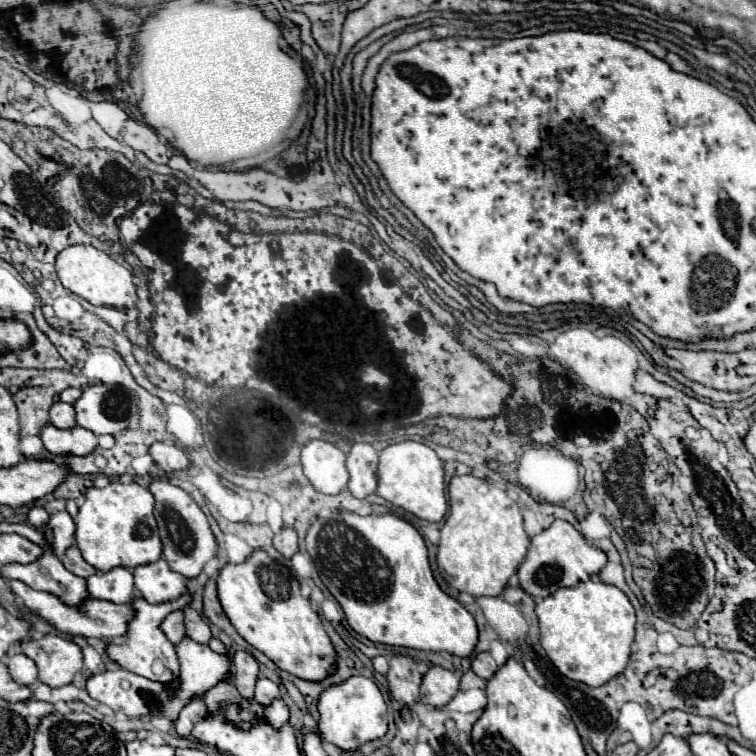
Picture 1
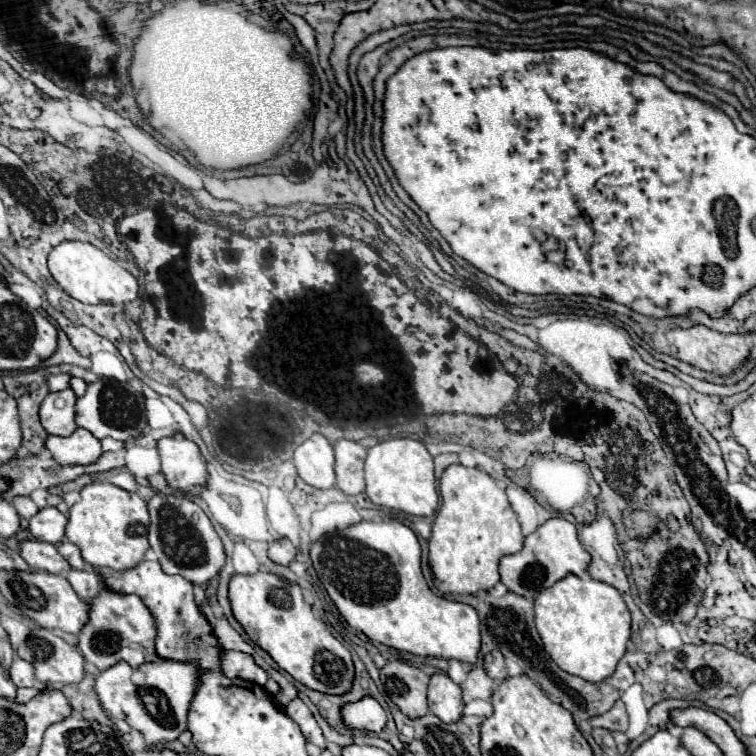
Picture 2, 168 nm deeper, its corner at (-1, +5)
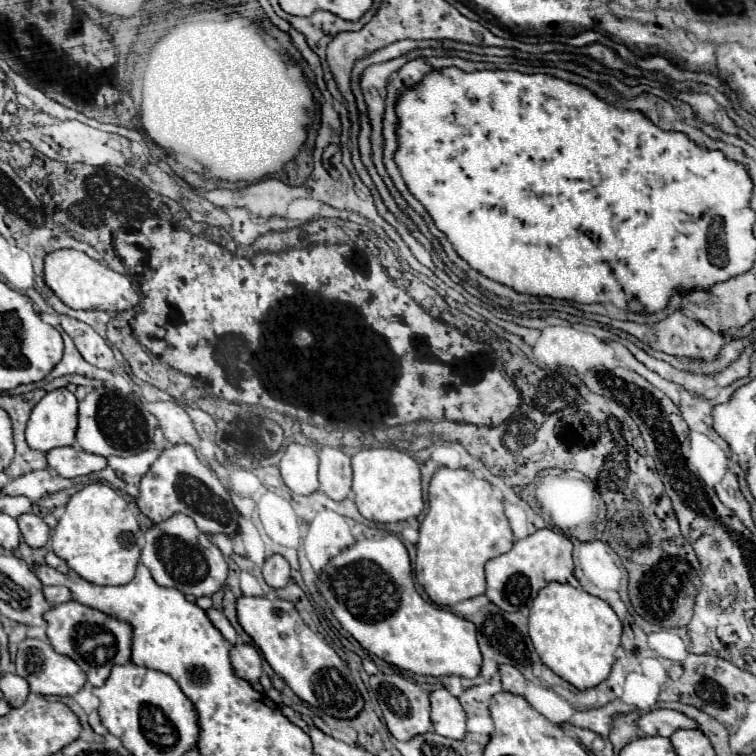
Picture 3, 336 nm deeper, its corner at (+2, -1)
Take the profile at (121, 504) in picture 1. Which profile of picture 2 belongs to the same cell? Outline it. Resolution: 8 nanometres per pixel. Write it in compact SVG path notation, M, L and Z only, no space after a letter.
M89 483L81 489L81 499L69 511L65 535L81 549L83 559L93 567L131 569L149 549L149 511L139 493L125 491L111 483Z

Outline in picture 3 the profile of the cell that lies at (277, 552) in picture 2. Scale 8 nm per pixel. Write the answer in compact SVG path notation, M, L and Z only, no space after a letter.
M272 555L266 559L264 567L262 567L262 575L264 575L264 581L274 587L274 589L280 589L280 587L286 587L288 581L290 581L290 567L288 567L288 561L282 557L282 555Z

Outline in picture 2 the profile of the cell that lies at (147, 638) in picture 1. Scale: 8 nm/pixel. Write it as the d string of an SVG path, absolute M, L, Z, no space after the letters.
M107 591L91 601L91 617L79 633L79 649L85 661L97 665L101 671L119 661L127 661L131 667L139 667L143 663L163 661L155 651L155 639L157 623L141 597Z

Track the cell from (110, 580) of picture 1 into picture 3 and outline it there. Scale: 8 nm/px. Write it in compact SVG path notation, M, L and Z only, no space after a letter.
M42 587L42 593L44 593L46 601L52 605L60 605L60 603L70 601L70 591L66 587Z

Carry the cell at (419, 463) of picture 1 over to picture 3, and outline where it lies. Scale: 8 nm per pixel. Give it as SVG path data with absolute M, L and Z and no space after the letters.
M360 449L352 455L352 493L360 515L374 523L398 523L418 517L424 509L420 465L398 449Z

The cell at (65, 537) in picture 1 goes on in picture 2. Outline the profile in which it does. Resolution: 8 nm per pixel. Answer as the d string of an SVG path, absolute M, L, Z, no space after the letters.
M45 507L29 521L29 529L35 539L59 545L65 539L67 517L57 507Z

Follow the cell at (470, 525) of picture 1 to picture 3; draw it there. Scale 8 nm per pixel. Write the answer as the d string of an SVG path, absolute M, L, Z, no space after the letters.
M440 467L428 485L428 513L420 525L416 543L416 581L428 597L450 607L478 597L486 589L484 563L512 549L514 535L504 515L502 501L494 497L488 481L474 477L466 469Z

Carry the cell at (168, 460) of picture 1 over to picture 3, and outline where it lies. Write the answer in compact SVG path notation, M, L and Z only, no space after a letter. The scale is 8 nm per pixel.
M174 445L160 453L160 457L150 465L148 473L142 477L136 495L138 509L152 519L152 523L162 523L174 513L188 515L196 527L206 535L228 535L238 533L238 511L232 503L230 491L220 483L216 473L204 465L192 445Z

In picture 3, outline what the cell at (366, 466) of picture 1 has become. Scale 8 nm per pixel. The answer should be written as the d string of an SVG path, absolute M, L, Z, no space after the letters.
M322 447L318 451L318 481L322 493L334 501L342 501L352 491L352 467L350 457L340 449Z

